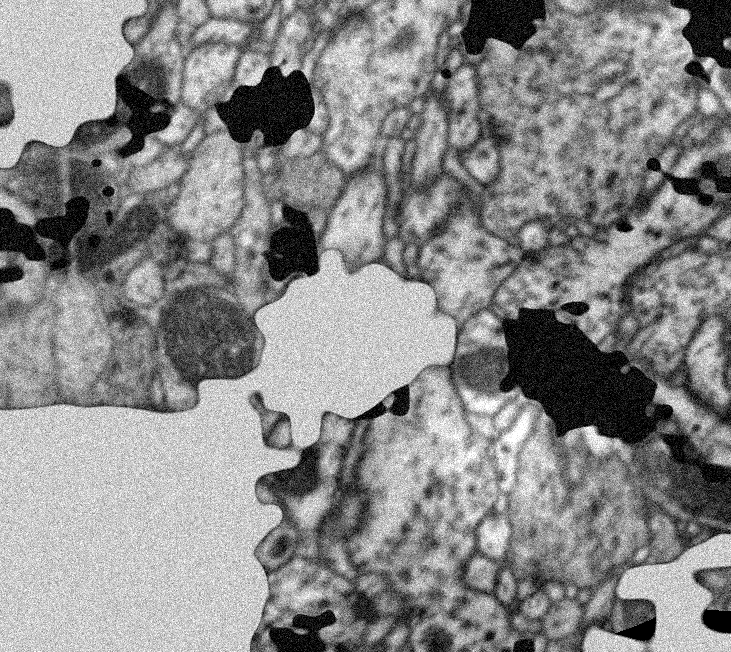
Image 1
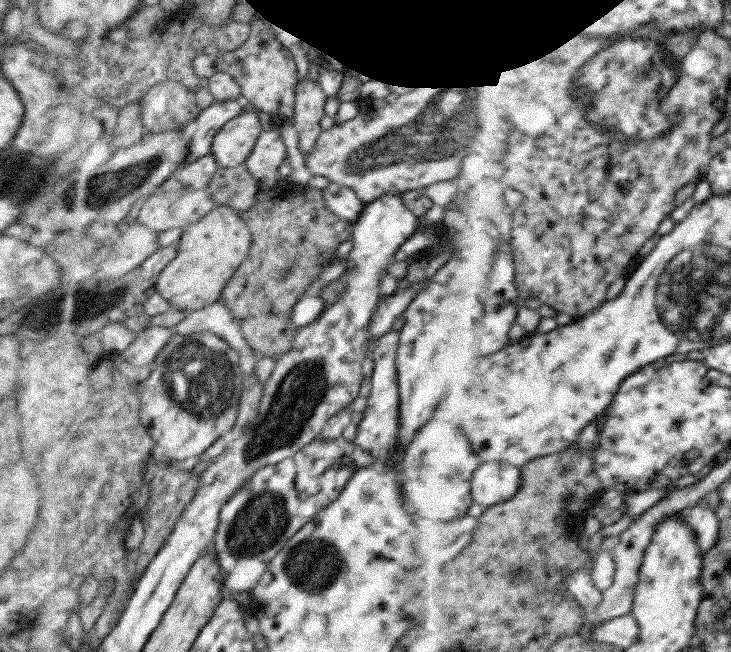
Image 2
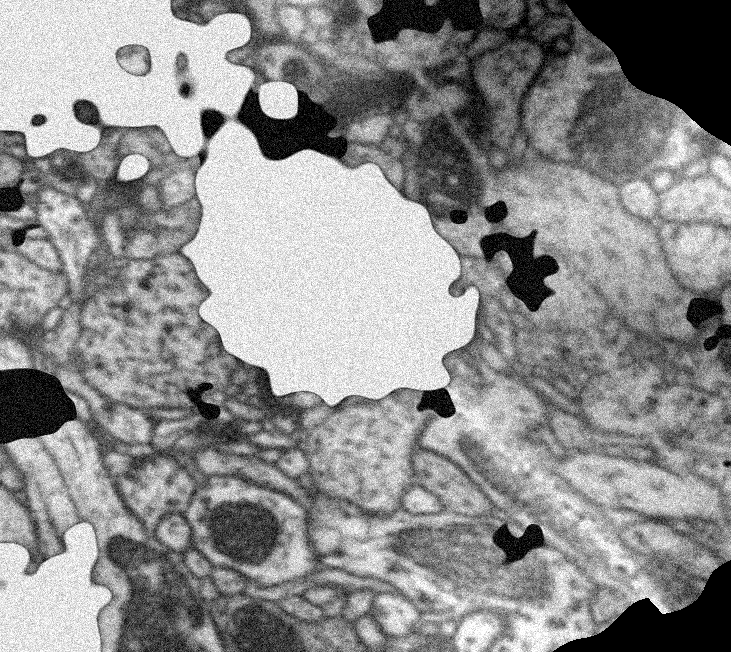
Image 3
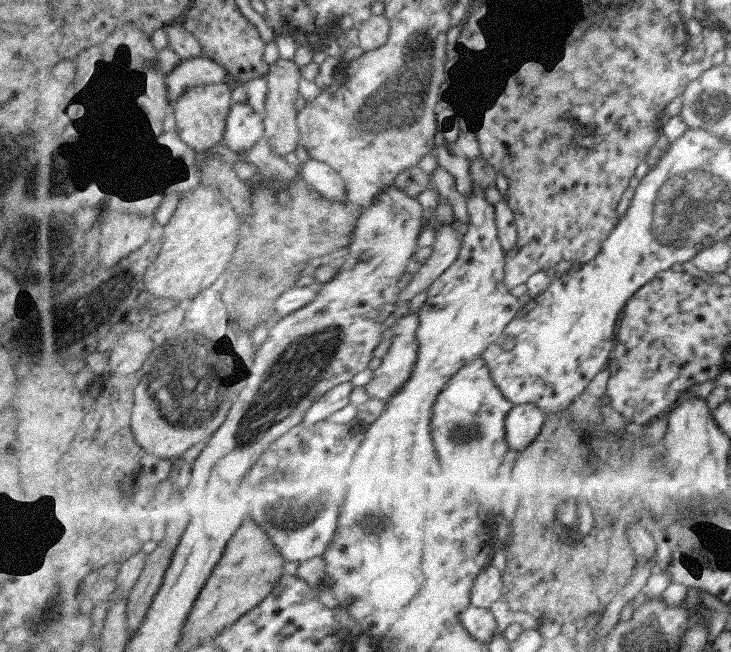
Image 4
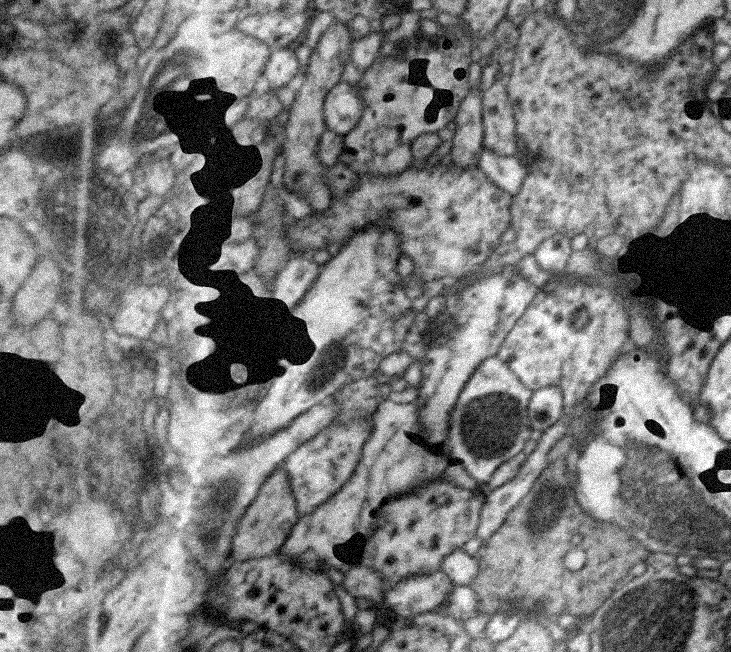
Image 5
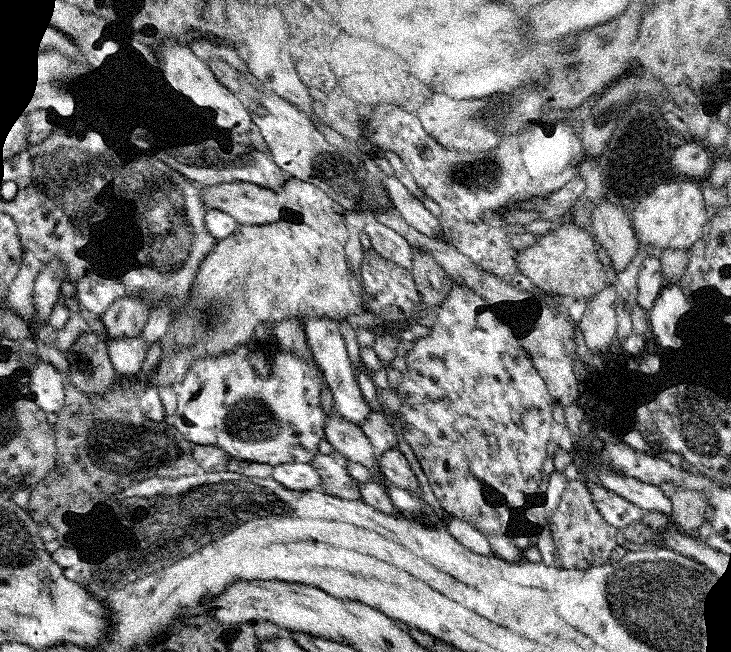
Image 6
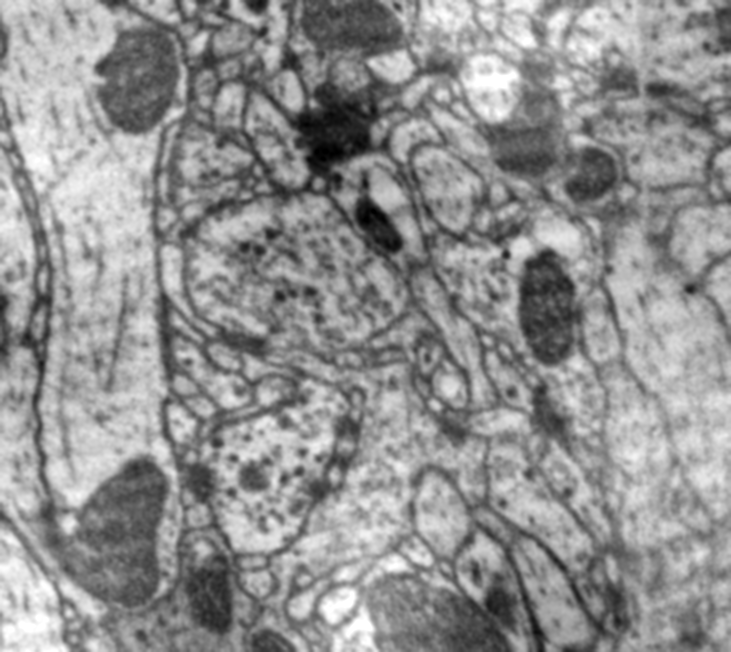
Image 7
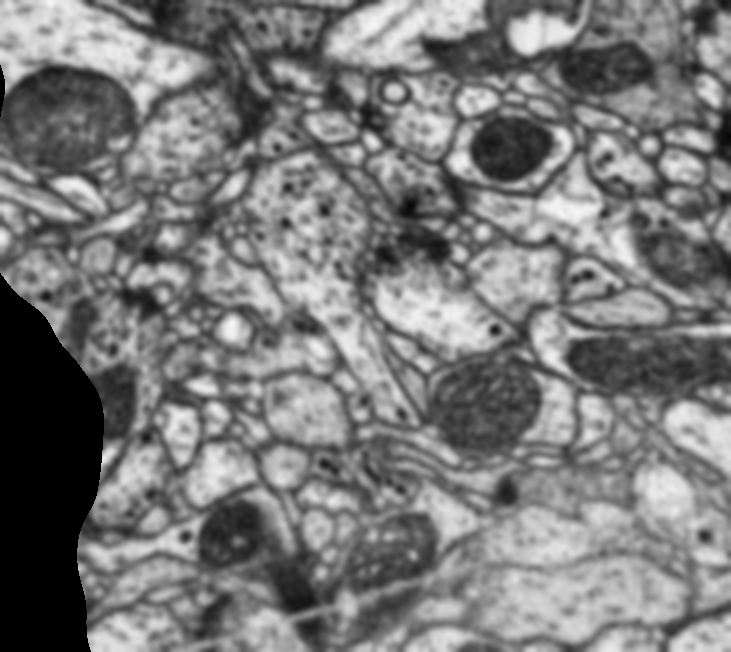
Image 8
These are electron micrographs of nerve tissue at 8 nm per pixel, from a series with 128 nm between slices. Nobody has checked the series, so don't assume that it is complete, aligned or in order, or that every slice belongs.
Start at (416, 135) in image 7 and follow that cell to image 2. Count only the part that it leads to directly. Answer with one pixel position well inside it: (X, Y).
(344, 203)

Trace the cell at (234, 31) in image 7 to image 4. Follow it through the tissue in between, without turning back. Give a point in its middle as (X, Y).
(376, 31)

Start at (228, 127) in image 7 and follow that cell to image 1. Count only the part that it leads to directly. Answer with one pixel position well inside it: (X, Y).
(466, 125)

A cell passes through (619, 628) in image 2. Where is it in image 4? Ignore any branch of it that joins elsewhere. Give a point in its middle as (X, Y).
(726, 587)

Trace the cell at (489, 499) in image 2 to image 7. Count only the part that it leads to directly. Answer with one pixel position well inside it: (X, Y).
(180, 427)

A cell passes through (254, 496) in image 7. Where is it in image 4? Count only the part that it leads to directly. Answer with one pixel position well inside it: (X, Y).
(470, 417)

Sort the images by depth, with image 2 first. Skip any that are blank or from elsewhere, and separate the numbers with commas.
2, 4, 1, 5, 8, 3, 6, 7

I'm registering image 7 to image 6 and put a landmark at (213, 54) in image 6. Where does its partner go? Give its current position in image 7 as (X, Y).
(617, 622)

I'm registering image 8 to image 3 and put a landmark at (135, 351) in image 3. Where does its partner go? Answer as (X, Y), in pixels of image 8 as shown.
(301, 180)

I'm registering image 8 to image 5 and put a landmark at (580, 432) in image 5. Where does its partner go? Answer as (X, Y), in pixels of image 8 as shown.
(500, 62)

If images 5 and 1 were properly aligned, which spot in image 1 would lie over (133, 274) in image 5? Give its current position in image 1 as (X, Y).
(124, 238)

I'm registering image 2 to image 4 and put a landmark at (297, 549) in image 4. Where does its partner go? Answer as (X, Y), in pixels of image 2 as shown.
(243, 575)

